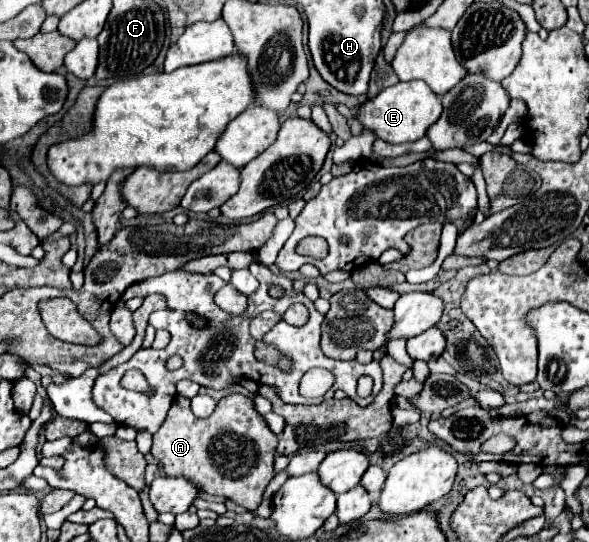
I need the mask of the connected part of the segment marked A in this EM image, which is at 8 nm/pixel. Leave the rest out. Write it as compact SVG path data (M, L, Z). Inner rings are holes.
M242 394L224 396L208 418L196 418L190 410L190 402L184 396L176 396L162 428L152 436L150 454L162 464L168 476L186 476L194 484L198 484L202 492L228 498L254 512L260 506L264 490L274 476L272 464L274 464L274 454L276 454L276 444L278 444L276 434L268 428L264 418L254 410L252 398L246 398Z

